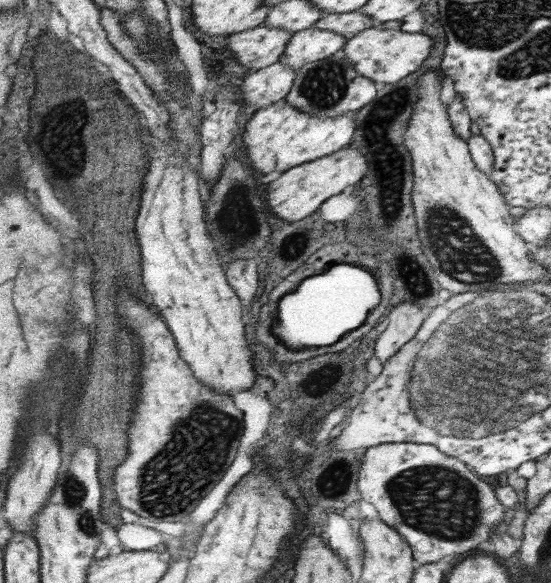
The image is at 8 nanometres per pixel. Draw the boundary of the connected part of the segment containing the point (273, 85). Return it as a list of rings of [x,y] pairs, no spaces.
[[[280,61],[251,72],[242,83],[244,101],[256,111],[267,109],[287,97],[294,87],[296,77],[298,70]]]

